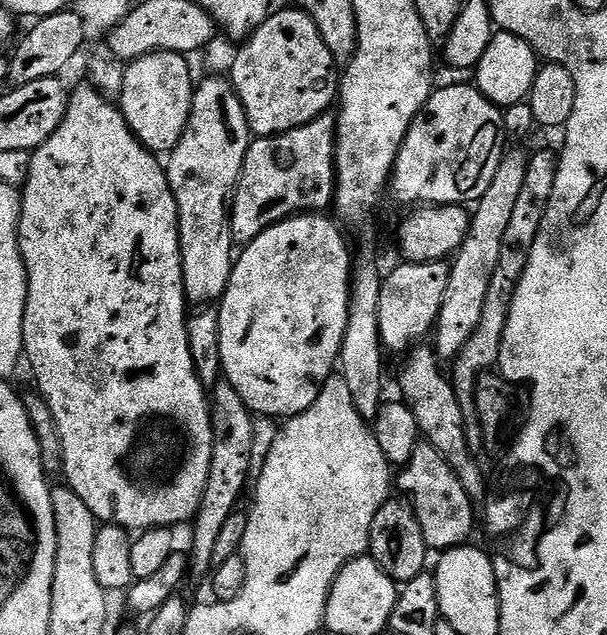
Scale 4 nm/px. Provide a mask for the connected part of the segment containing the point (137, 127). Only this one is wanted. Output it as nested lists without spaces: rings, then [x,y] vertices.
[[[146,53],[130,62],[123,71],[123,89],[117,98],[118,108],[137,140],[156,155],[170,154],[189,123],[195,85],[191,81],[187,61],[188,58],[181,53]]]

